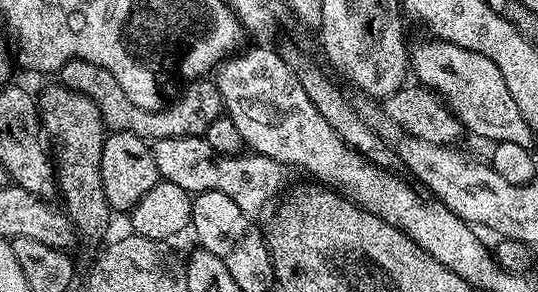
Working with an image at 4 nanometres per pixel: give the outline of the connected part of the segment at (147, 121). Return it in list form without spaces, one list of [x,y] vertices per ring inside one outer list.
[[[71,60],[63,64],[58,73],[58,79],[60,79],[59,83],[63,87],[69,88],[71,92],[80,92],[93,100],[101,112],[105,129],[113,132],[133,132],[149,142],[162,138],[204,136],[210,124],[224,112],[224,102],[220,97],[220,92],[216,89],[215,83],[208,78],[189,83],[185,87],[188,89],[185,92],[183,89],[179,93],[178,99],[172,102],[177,102],[177,104],[169,103],[159,112],[147,112],[134,106],[134,102],[130,102],[130,98],[126,98],[126,90],[122,90],[122,86],[118,86],[118,81],[114,78],[114,74],[110,74],[110,70],[106,70],[102,66],[94,66],[85,60]]]

